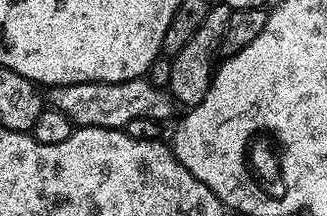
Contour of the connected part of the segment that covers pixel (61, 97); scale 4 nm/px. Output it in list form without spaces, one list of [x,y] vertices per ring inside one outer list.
[[[148,78],[125,80],[119,84],[105,84],[91,80],[79,84],[60,84],[51,87],[49,92],[49,107],[68,114],[68,118],[79,128],[108,127],[125,130],[128,122],[136,118],[166,122],[166,119],[173,114],[174,108],[176,109],[176,101],[169,91],[157,88]]]

